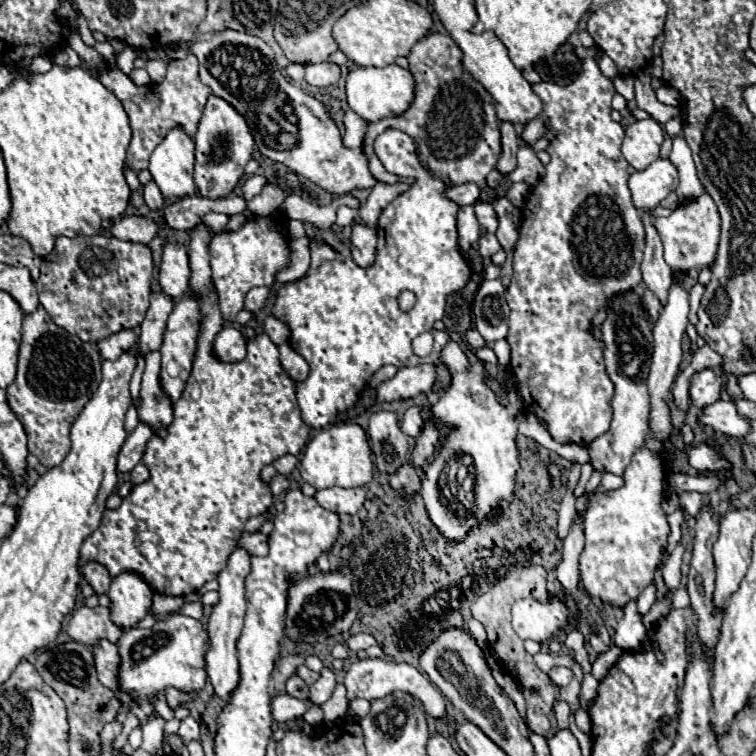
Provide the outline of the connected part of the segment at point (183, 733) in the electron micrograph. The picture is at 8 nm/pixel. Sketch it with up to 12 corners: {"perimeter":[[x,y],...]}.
{"perimeter":[[193,716],[179,724],[183,742],[199,738],[199,724]]}

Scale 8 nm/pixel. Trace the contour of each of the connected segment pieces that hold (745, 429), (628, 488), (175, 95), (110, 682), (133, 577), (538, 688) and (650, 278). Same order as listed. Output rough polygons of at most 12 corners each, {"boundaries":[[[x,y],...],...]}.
{"boundaries":[[[717,400],[697,416],[699,426],[733,438],[751,430],[731,400]],[[659,454],[589,496],[579,572],[625,606],[653,582],[669,536]],[[193,54],[147,86],[117,68],[93,72],[123,102],[139,174],[171,128],[195,136],[211,88]],[[109,640],[93,646],[103,686],[119,692],[119,650]],[[137,572],[113,578],[111,620],[131,628],[147,616],[153,588]],[[501,568],[471,614],[527,700],[529,730],[553,726],[555,686],[511,628],[515,600],[547,600],[545,568]],[[651,210],[643,216],[647,246],[641,262],[643,284],[667,300],[673,272],[663,260],[663,244]]]}

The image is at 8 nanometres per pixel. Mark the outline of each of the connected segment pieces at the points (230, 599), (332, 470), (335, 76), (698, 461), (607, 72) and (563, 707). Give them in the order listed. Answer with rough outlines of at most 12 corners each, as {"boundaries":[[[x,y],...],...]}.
{"boundaries":[[[249,554],[219,574],[207,620],[207,674],[219,698],[239,684],[235,642],[245,618]],[[353,422],[315,434],[299,472],[315,490],[365,486],[367,436]],[[331,62],[309,64],[305,80],[313,86],[331,86],[341,72]],[[705,442],[693,446],[689,464],[695,470],[729,468],[725,458]],[[601,56],[599,68],[603,76],[613,80],[619,72],[615,62],[607,56]],[[555,704],[557,730],[569,728],[569,704]]]}

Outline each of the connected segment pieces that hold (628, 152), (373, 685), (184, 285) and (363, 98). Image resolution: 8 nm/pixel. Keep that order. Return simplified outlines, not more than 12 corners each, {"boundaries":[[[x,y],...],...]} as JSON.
{"boundaries":[[[653,118],[627,126],[625,160],[645,170],[659,158],[663,128]],[[353,662],[347,700],[411,694],[431,718],[447,718],[443,694],[415,666]],[[165,244],[159,268],[163,294],[179,300],[189,290],[183,244]],[[397,64],[353,68],[345,92],[367,122],[399,116],[415,80]]]}

